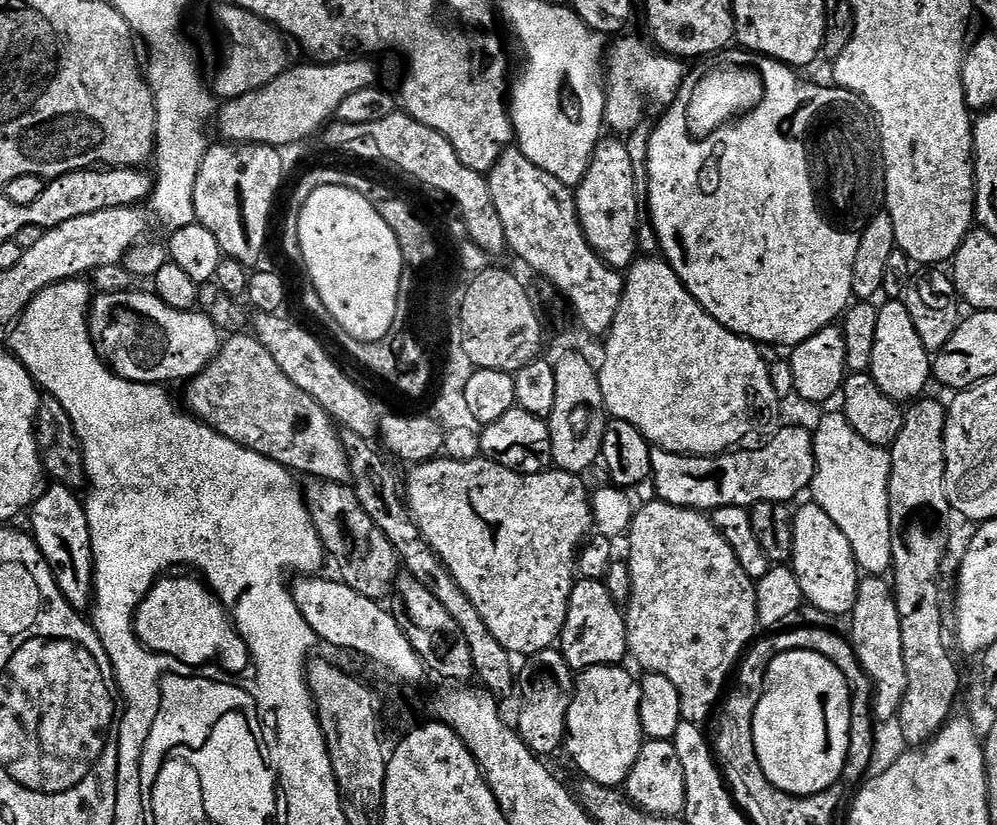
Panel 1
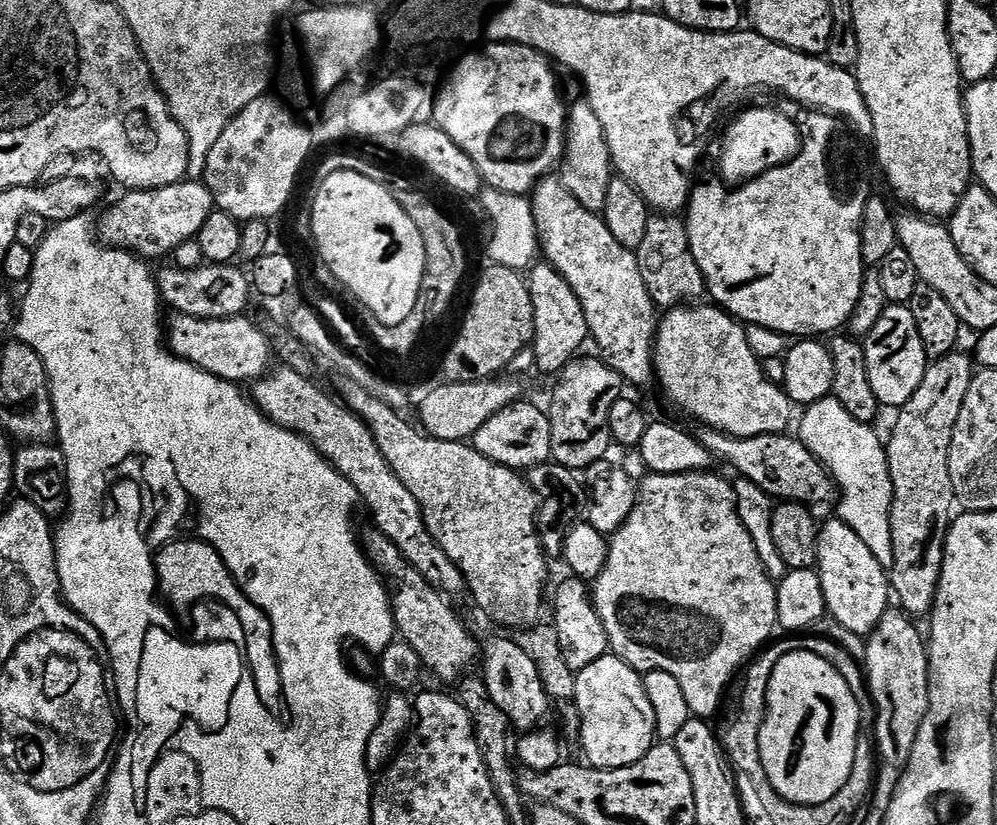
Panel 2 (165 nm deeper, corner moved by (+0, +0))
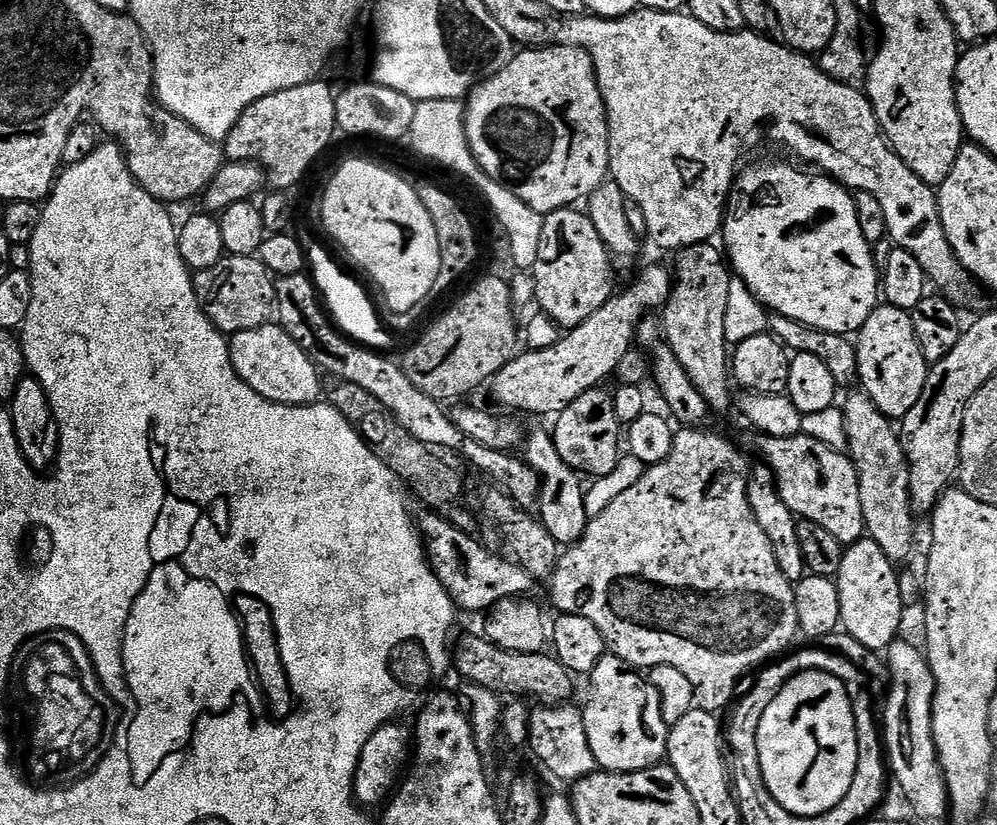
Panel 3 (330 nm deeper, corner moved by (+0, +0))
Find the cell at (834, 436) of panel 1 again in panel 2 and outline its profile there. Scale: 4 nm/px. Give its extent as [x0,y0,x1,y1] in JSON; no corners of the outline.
[798,396,894,570]

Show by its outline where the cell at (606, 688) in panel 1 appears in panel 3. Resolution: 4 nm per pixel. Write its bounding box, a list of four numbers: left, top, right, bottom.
[583,654,670,772]

